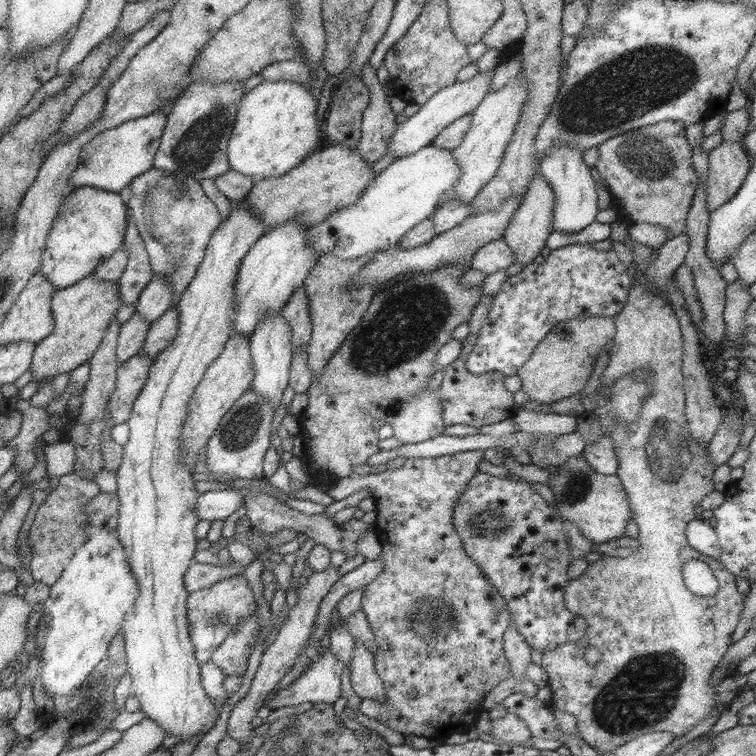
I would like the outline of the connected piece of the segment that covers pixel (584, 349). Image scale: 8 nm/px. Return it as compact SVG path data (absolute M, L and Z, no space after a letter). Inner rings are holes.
M579 316L555 324L550 332L535 345L533 353L521 368L517 376L521 381L521 390L533 402L562 401L575 393L587 383L593 371L593 364L601 348L607 348L615 333L614 317Z

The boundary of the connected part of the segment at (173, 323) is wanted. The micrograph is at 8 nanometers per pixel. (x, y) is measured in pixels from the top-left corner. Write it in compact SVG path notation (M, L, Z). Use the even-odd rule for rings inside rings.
M177 306L169 307L160 318L150 324L144 339L145 342L140 348L147 354L149 360L154 360L158 352L161 352L175 339L178 334L178 314Z

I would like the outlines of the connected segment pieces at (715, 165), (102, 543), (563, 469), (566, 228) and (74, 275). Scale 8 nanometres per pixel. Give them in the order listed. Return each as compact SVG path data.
M721 140L708 153L708 171L705 195L706 210L711 213L727 203L741 187L749 170L748 156L742 142Z
M99 532L83 542L59 578L49 587L42 616L49 616L39 658L41 685L51 697L72 694L87 683L91 672L108 652L123 628L125 613L137 598L137 582L115 532Z
M577 455L567 458L563 465L552 468L555 473L549 475L549 488L555 500L555 510L563 518L563 521L571 522L579 528L579 532L591 540L591 542L607 542L619 537L625 533L625 525L629 519L633 520L633 510L627 500L627 492L620 486L620 479L616 474L604 475L595 472L588 466L583 455Z
M551 146L538 161L538 172L545 178L552 191L554 202L551 210L553 231L564 234L576 234L585 229L598 216L596 184L590 168L583 162L582 153L577 146Z
M91 186L75 187L59 206L36 272L45 276L56 290L67 288L90 275L123 244L127 214L128 210L117 193Z

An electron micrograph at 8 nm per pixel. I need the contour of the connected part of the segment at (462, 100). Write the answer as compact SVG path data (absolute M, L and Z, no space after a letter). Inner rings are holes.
M506 52L501 53L501 60L485 72L477 72L471 80L455 81L445 88L439 89L435 94L432 94L422 105L418 106L414 115L407 117L403 123L399 123L395 127L395 133L391 134L391 139L387 142L387 151L385 156L393 156L394 159L407 156L417 152L419 148L427 146L432 140L447 126L451 124L456 118L464 114L473 112L473 109L483 100L483 97L489 92L489 85L491 85L491 77L497 65L505 62L507 56Z

